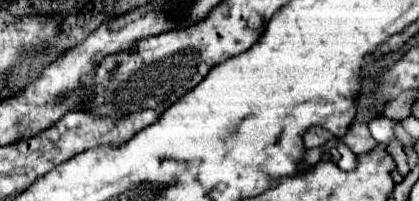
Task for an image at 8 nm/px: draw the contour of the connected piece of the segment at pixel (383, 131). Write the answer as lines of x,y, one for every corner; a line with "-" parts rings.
385,116
368,123
369,131
378,143
389,144
395,138
395,121

